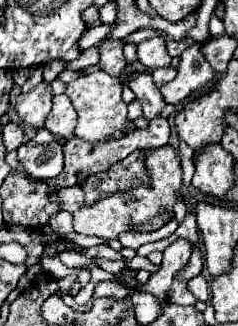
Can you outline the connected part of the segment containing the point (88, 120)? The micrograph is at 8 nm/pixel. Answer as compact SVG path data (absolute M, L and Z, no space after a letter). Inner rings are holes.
M104 71L82 75L66 85L66 95L78 113L76 137L84 141L112 141L114 133L128 135L138 129L134 121L128 121L128 105L122 101L122 81L118 77L110 77Z

